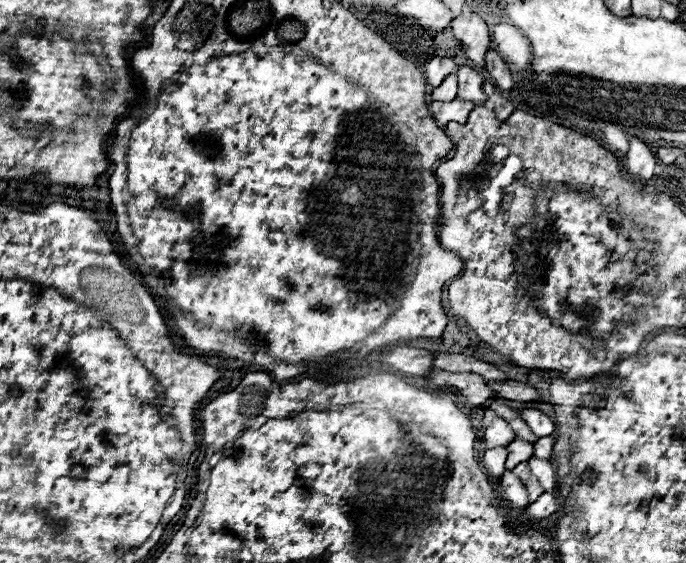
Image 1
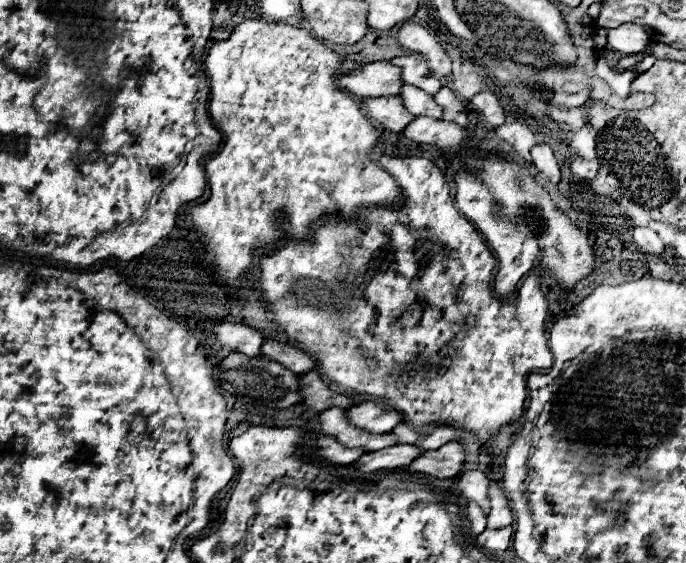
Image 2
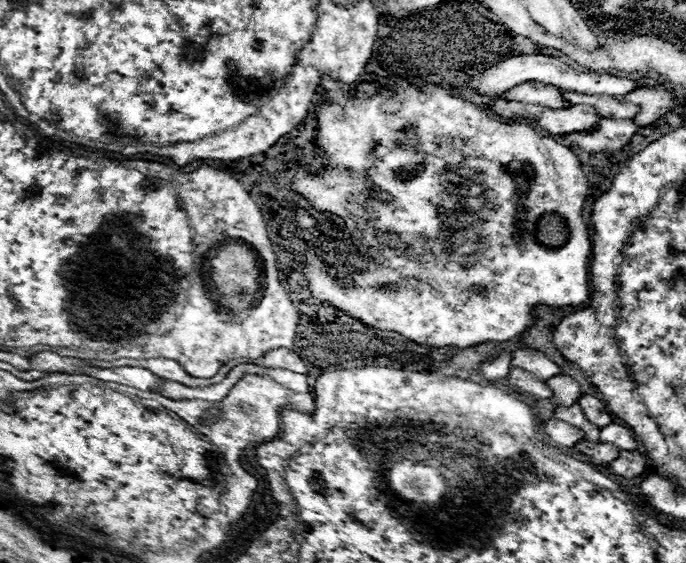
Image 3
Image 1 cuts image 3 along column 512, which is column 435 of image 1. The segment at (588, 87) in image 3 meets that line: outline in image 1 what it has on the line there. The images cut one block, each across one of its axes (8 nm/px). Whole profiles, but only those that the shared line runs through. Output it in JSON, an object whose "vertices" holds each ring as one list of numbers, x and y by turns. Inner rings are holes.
{"vertices":[[434,56,430,62,426,62,426,80,430,86,436,86,436,84,442,84,442,80,452,74,456,68,454,60,452,58,440,58,440,56]]}

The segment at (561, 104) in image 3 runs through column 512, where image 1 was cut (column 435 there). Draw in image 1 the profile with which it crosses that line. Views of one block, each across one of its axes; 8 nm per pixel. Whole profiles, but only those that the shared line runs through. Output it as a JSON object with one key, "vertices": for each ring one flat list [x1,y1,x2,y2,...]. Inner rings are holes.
{"vertices":[[456,74,446,76,446,80,432,90,432,100,440,102,450,102,456,98]]}

